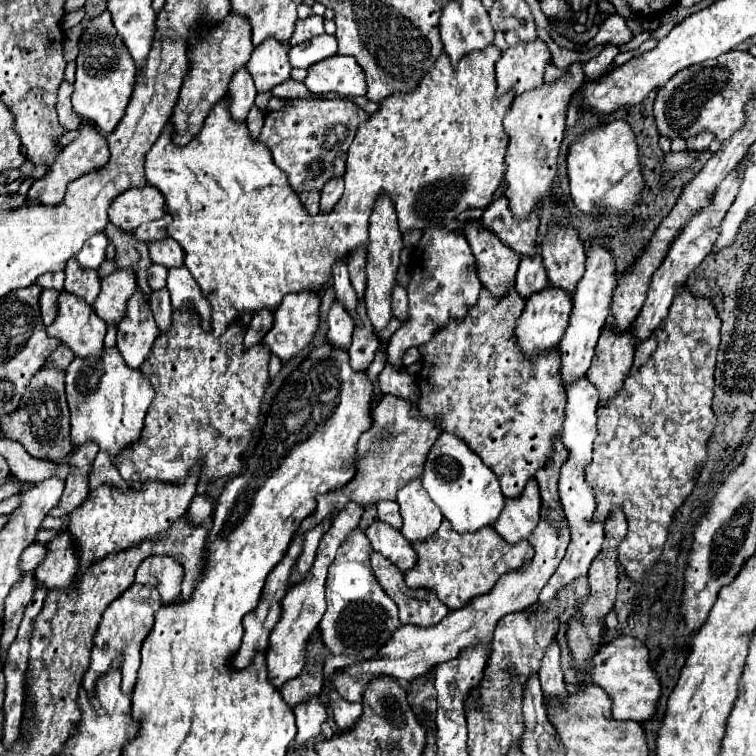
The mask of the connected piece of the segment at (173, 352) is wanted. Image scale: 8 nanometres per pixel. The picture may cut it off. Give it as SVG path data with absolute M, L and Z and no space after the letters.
M189 306L173 310L171 326L165 332L161 332L161 336L155 340L155 346L151 348L145 366L141 366L141 372L149 376L151 386L155 390L155 398L145 414L141 438L135 444L121 450L121 454L117 454L115 458L115 466L125 482L129 482L135 488L141 488L141 478L181 482L187 476L191 464L195 462L203 464L201 482L209 482L223 476L233 478L241 474L241 452L249 444L253 428L257 424L261 400L269 384L269 348L265 348L265 344L245 348L243 336L245 328L241 324L241 318L237 318L225 334L215 338L211 332L205 332L201 328L197 314L193 314Z

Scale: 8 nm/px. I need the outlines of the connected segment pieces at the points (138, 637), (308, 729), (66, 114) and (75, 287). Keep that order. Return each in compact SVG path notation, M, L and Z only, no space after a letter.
M131 584L117 600L111 602L111 606L103 612L101 624L97 628L97 634L93 638L93 650L91 650L91 666L83 676L83 688L87 692L93 692L95 688L95 680L105 674L111 666L111 662L117 656L125 656L125 662L121 666L123 672L123 692L131 694L135 680L137 680L137 670L141 664L141 644L145 640L145 636L149 634L151 626L153 626L153 618L155 612L161 606L161 596L157 590L153 590L153 586L149 584Z
M319 694L311 696L307 702L301 702L295 708L295 718L297 718L295 746L305 744L313 736L319 736L321 734L321 724L327 720L327 708L319 700Z
M63 82L59 88L59 96L57 96L57 114L65 130L77 130L77 126L81 124L81 116L73 112L71 108L71 94L73 94L73 84Z
M71 258L65 268L65 290L83 298L87 304L93 304L101 290L97 270L83 268L77 264L77 260Z

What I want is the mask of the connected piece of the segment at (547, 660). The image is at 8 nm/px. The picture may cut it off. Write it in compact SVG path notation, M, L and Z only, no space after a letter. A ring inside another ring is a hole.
M555 640L545 650L545 656L543 656L541 668L539 668L539 678L541 678L541 690L545 696L557 696L557 698L567 696L563 672L559 666L559 646Z

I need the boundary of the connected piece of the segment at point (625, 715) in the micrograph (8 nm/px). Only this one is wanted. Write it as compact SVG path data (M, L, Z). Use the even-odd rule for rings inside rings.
M615 636L611 642L603 644L591 660L591 682L601 686L613 700L615 720L635 720L645 722L653 718L655 706L661 694L659 680L649 666L649 652L643 642L631 636Z

